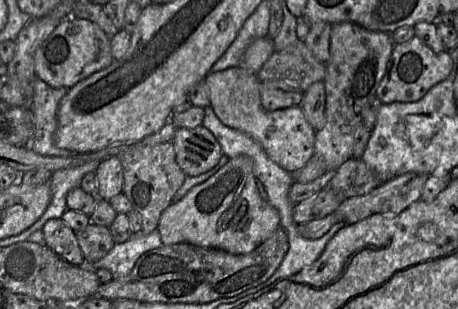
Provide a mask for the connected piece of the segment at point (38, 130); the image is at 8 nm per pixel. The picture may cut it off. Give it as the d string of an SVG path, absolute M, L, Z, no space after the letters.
M41 78L33 81L34 97L30 111L35 119L35 132L31 148L38 154L54 157L68 157L73 152L56 145L57 111L61 99L70 88L54 88Z

